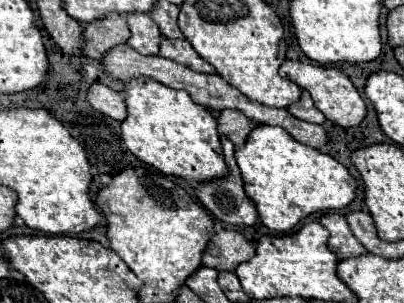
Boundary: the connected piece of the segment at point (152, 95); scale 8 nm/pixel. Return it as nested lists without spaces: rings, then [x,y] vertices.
[[[150,79],[126,83],[128,117],[122,121],[122,139],[132,155],[162,175],[176,175],[188,183],[204,183],[228,175],[214,115],[194,103],[186,91],[170,89]]]

